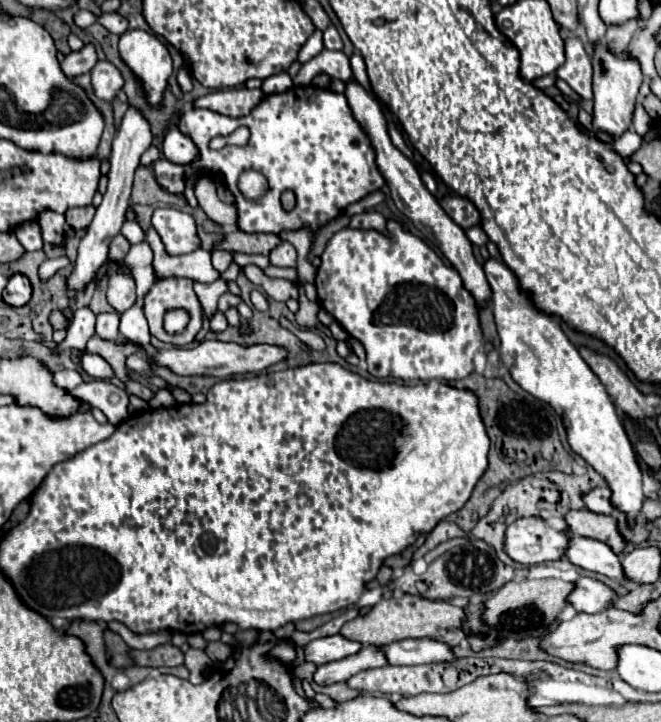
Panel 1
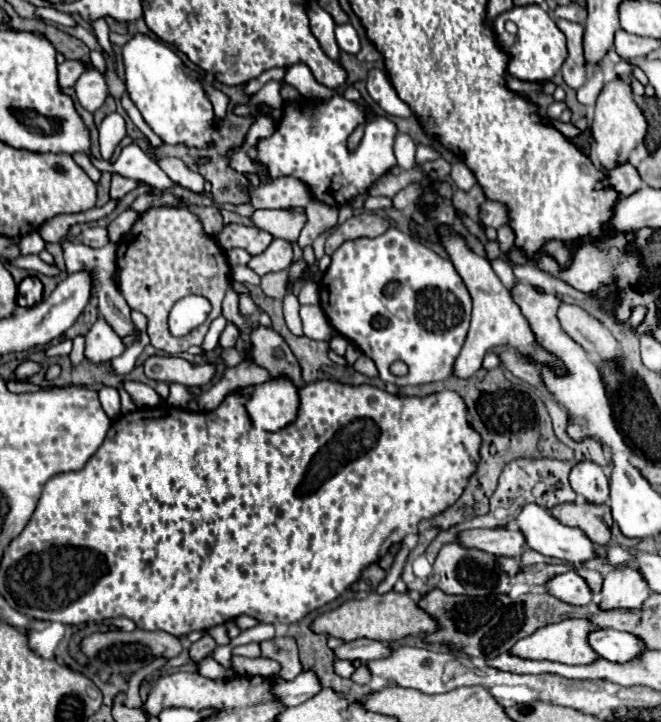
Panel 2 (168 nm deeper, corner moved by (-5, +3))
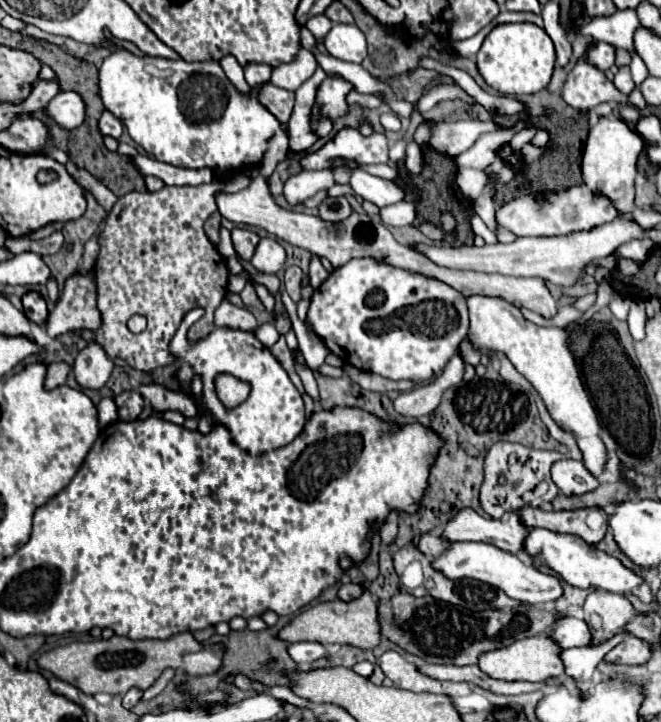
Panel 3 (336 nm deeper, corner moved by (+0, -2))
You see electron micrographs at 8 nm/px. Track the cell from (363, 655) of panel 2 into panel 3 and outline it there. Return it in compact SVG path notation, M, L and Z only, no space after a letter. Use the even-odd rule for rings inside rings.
M295 642L287 646L287 654L297 662L297 664L311 664L317 658L329 656L327 648L319 642Z

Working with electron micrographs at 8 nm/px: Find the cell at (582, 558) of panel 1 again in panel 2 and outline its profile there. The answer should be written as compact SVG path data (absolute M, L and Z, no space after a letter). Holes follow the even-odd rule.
M532 503L526 505L516 519L518 519L518 525L520 525L526 541L528 541L528 549L534 549L534 551L548 555L548 557L562 559L572 565L586 563L586 561L598 557L596 543L588 541L588 537L584 537L584 533L580 533L580 529L574 529L574 527L568 527L568 525L562 525L560 521L556 521L556 517L552 517L552 513L540 505L532 505Z

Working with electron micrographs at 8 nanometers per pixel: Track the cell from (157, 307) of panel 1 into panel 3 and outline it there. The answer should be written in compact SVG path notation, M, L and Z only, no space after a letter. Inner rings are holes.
M235 174L227 182L211 182L199 186L165 186L157 192L145 194L125 194L121 196L113 210L107 214L105 224L99 232L99 256L95 262L95 282L97 282L97 306L101 312L101 334L103 348L109 358L121 358L131 368L149 372L159 366L173 364L175 358L169 354L169 342L179 328L183 316L193 308L203 308L205 316L199 322L199 338L207 336L213 324L213 312L227 294L227 260L217 252L215 244L205 236L203 222L217 210L213 194L215 192L239 192L251 184L245 174ZM133 314L147 318L147 328L141 334L131 334L127 320Z

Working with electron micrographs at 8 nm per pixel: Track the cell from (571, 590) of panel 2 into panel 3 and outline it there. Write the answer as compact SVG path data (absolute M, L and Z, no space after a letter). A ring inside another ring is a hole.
M451 542L449 548L431 562L431 566L435 570L439 570L445 578L481 580L481 582L487 582L491 586L501 588L509 598L515 598L515 600L527 602L527 604L555 602L563 594L563 588L555 576L539 572L533 564L519 560L517 554L499 550L497 546L483 544L483 542Z

